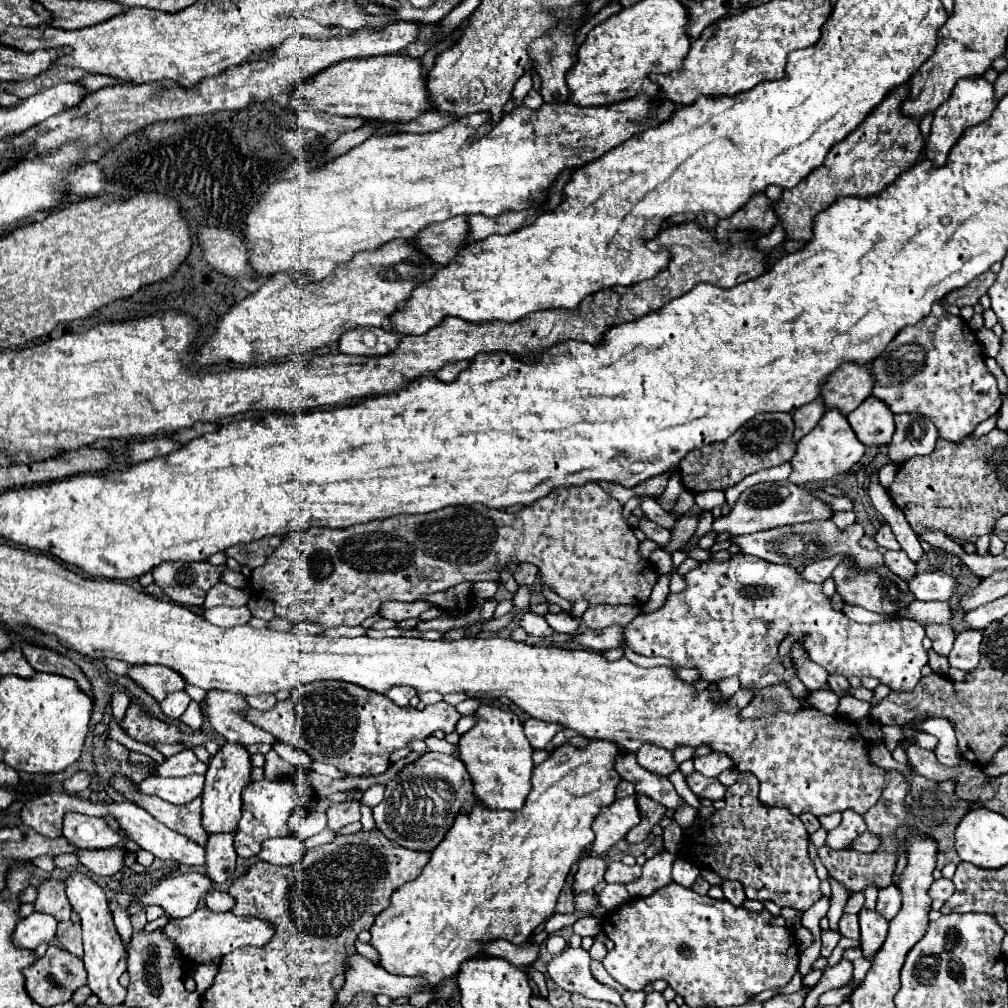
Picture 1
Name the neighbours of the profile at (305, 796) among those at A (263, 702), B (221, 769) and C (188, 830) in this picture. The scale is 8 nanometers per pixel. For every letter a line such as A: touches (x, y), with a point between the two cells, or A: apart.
A: apart
B: touches (242, 805)
C: apart

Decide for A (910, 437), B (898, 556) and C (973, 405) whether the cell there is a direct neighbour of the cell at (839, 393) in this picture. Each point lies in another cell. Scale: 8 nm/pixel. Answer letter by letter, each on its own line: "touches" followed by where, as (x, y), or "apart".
A: apart
B: apart
C: touches (873, 379)

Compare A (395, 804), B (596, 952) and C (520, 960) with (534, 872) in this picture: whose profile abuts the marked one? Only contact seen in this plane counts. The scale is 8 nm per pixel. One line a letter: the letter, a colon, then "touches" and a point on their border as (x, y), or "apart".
A: touches (452, 824)
B: apart
C: touches (500, 938)

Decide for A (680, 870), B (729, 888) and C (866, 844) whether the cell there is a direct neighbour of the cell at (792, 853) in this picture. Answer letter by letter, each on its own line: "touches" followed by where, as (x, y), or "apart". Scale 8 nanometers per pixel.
A: touches (691, 860)
B: touches (740, 882)
C: apart

